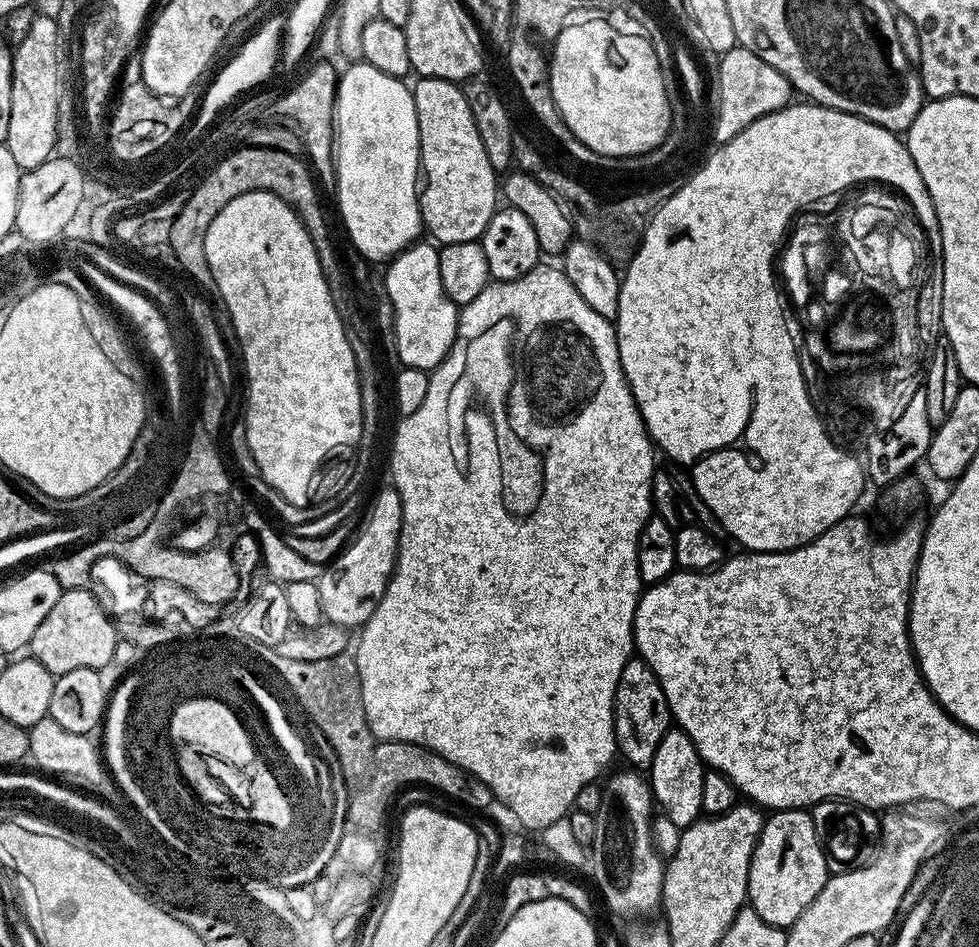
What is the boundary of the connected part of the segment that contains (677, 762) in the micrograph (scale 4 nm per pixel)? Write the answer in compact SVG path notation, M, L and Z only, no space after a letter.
M675 726L669 728L668 733L658 742L658 754L654 754L650 765L650 785L655 803L659 811L674 822L678 829L689 828L690 825L701 819L704 807L702 806L702 778L706 765L701 760L694 742Z

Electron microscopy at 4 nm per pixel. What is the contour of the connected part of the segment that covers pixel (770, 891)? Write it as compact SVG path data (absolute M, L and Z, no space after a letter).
M776 810L765 819L748 867L747 903L775 928L789 929L802 910L818 898L829 878L824 846L812 821L811 811Z

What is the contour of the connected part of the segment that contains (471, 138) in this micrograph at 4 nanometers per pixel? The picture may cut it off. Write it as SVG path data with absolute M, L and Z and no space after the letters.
M425 76L417 79L412 97L420 135L422 187L420 219L437 245L479 241L498 207L498 174L486 158L478 126L466 106L464 89L459 83Z

